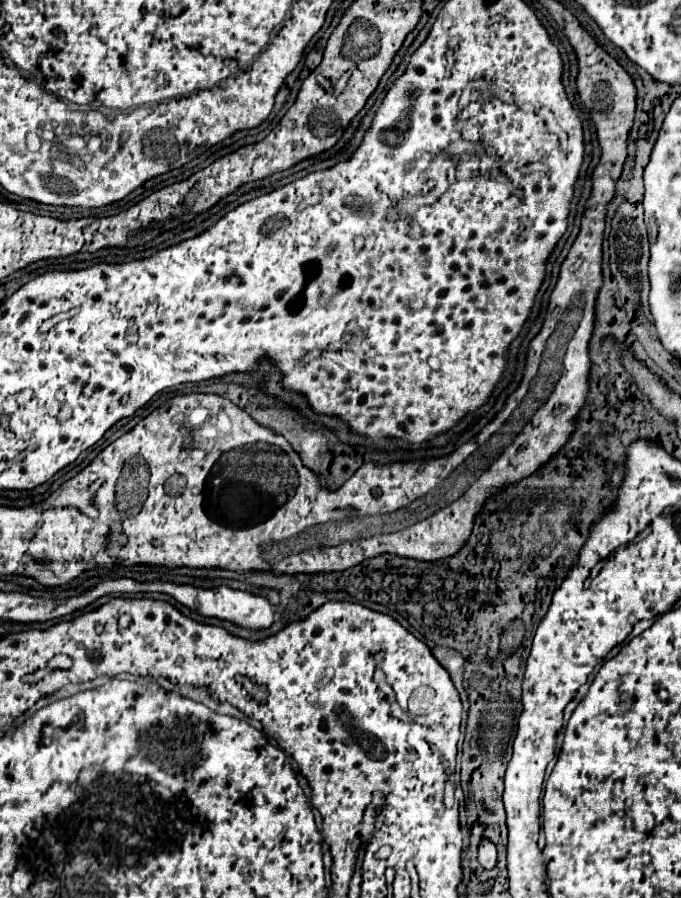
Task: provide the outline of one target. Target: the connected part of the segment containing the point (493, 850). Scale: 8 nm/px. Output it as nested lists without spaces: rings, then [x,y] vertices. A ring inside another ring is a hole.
[[[481,837],[479,849],[477,849],[477,859],[479,859],[479,865],[485,869],[493,869],[497,863],[497,847],[485,837]]]

